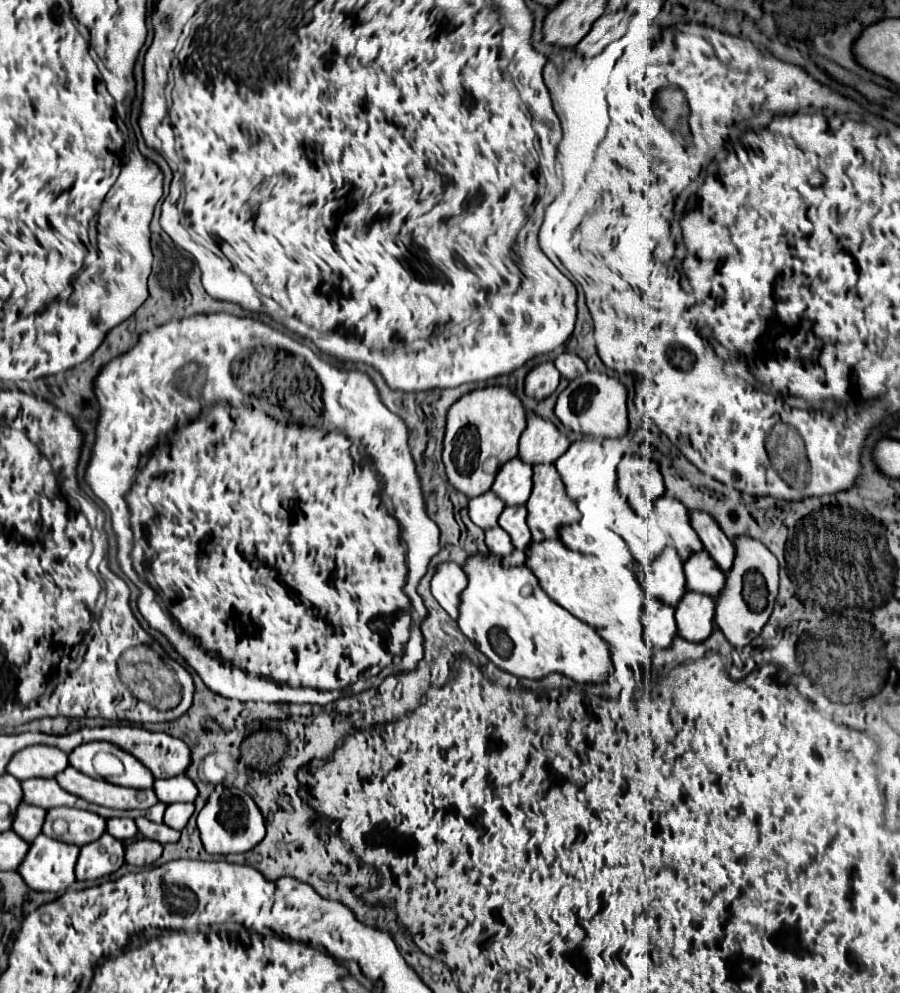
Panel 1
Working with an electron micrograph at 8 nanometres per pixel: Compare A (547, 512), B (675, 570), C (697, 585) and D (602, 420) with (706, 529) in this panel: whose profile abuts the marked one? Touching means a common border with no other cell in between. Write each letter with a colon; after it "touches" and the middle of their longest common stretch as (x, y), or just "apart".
A: apart
B: apart
C: touches (714, 562)
D: apart

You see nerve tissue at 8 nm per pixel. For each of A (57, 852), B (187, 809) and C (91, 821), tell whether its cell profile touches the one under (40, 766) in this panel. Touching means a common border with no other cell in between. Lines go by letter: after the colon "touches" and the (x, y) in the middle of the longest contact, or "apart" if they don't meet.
A: apart
B: apart
C: apart

